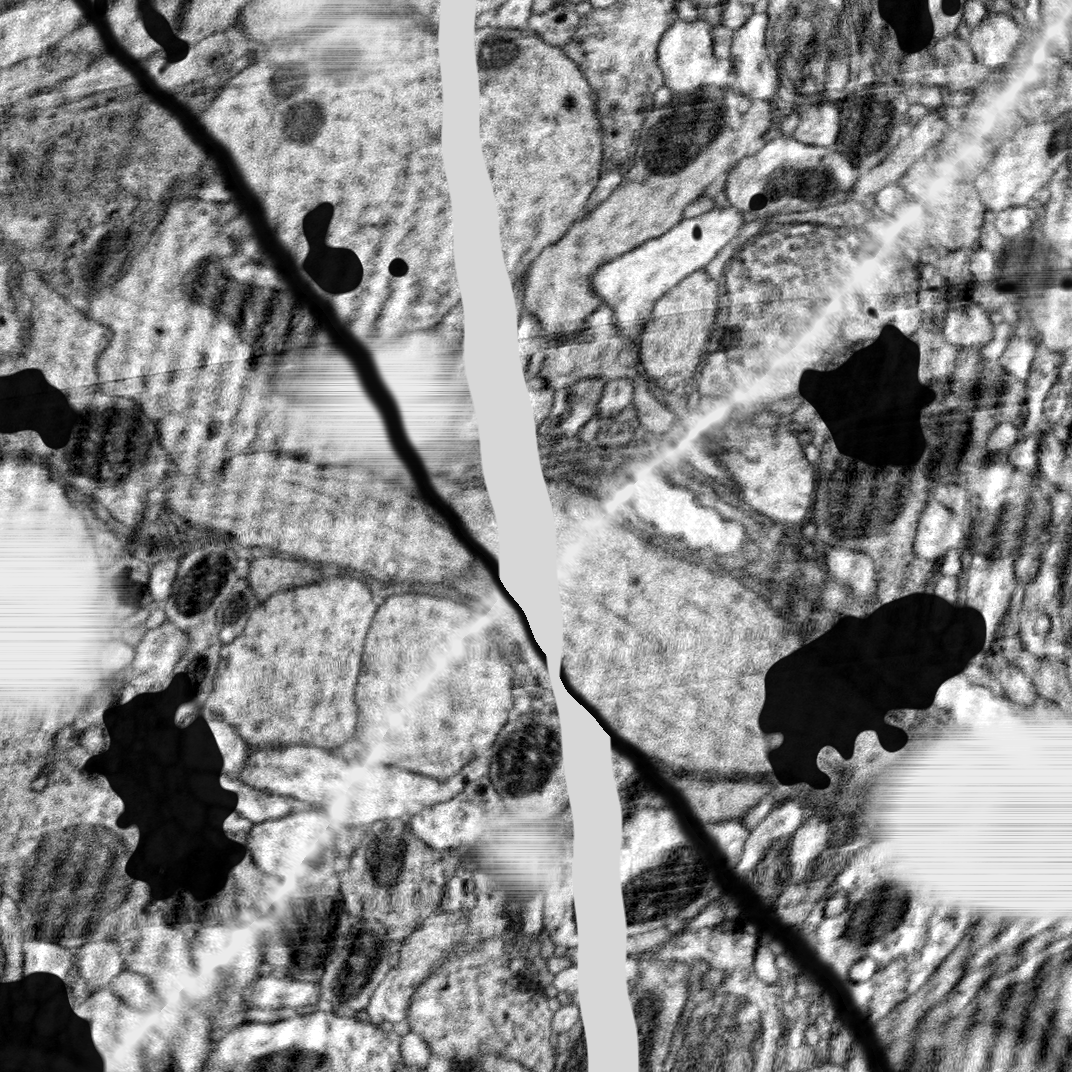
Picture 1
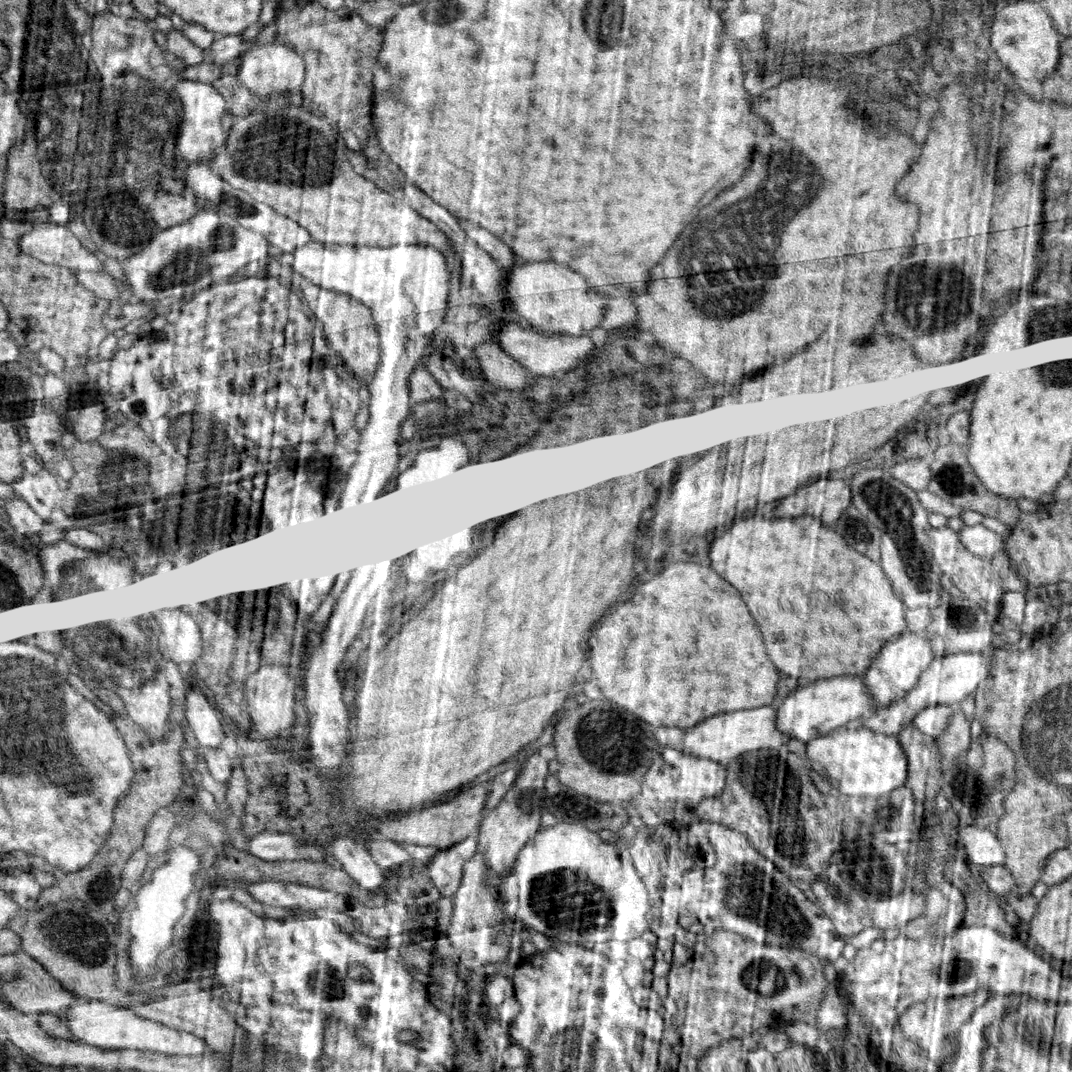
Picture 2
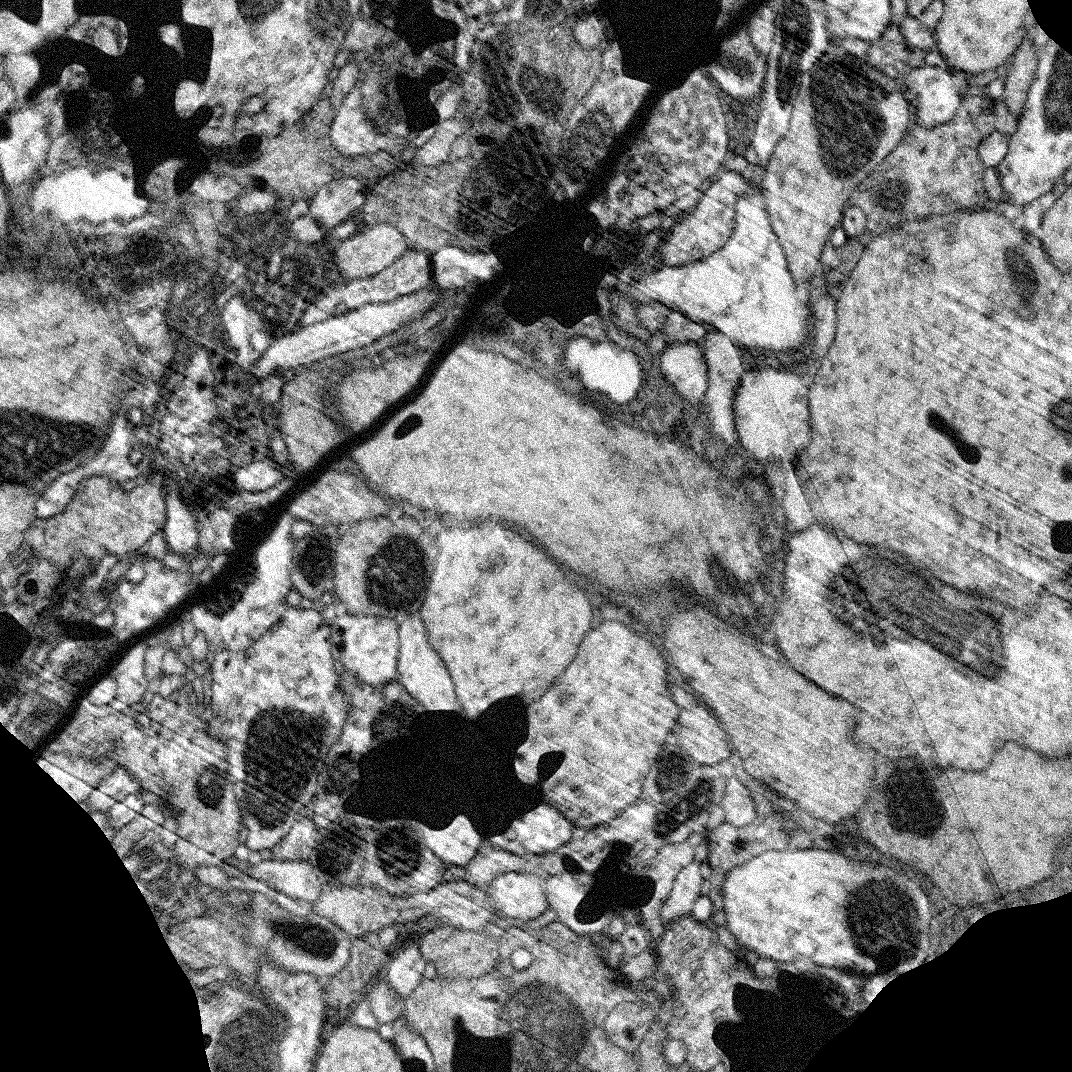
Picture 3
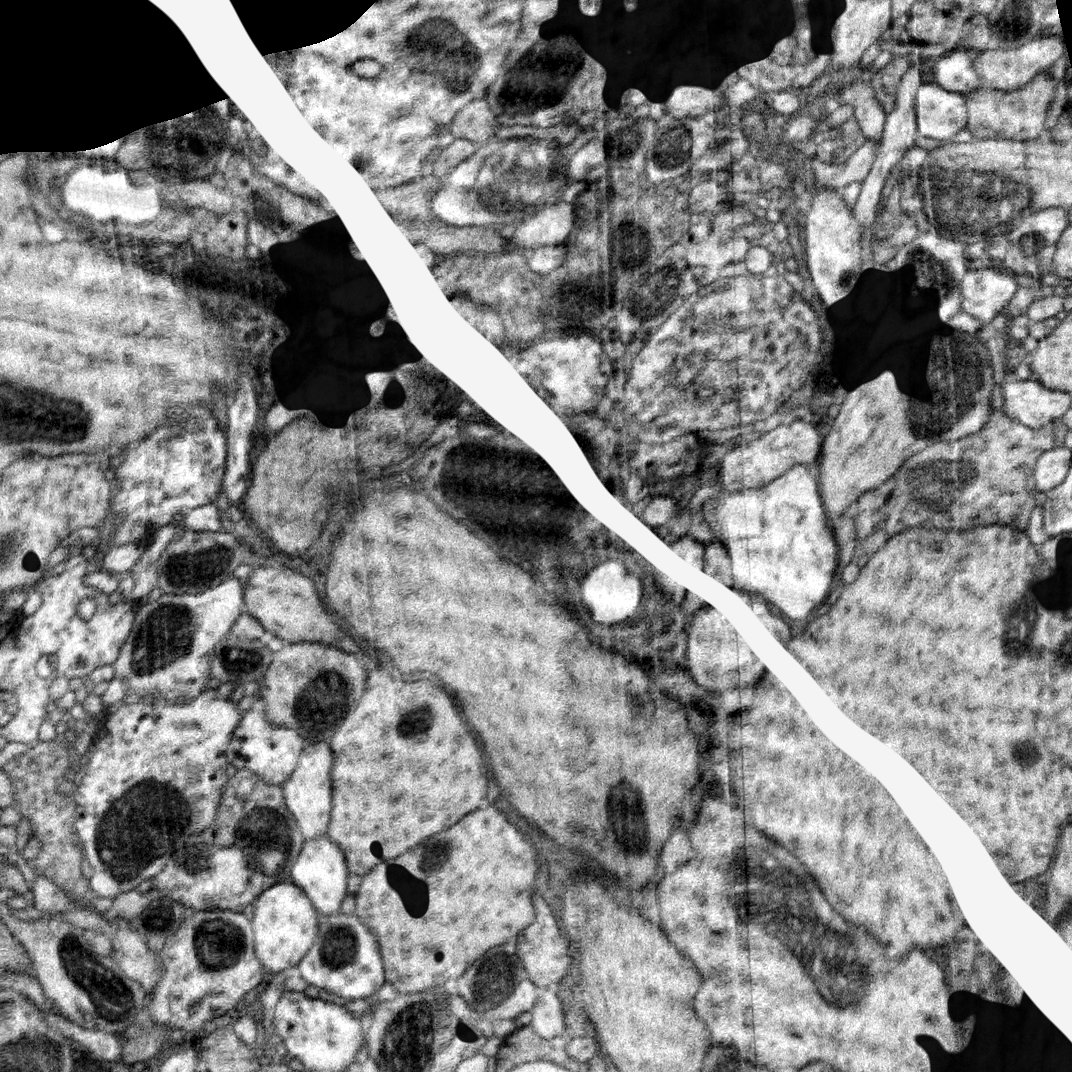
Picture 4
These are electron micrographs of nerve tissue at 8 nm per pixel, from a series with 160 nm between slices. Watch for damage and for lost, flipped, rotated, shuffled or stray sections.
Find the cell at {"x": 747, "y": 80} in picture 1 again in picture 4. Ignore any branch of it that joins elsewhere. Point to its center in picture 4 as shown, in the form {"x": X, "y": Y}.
{"x": 987, "y": 292}

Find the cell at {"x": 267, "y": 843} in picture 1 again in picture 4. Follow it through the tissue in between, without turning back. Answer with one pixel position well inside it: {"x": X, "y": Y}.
{"x": 285, "y": 922}

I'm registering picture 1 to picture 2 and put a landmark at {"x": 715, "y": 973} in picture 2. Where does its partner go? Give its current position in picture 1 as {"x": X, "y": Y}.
{"x": 505, "y": 1007}

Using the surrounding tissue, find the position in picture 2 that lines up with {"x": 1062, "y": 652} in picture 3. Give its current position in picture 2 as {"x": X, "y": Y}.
{"x": 834, "y": 92}

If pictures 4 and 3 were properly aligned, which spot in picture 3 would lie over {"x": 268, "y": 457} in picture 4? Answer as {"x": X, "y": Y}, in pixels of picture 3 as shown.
{"x": 293, "y": 395}

